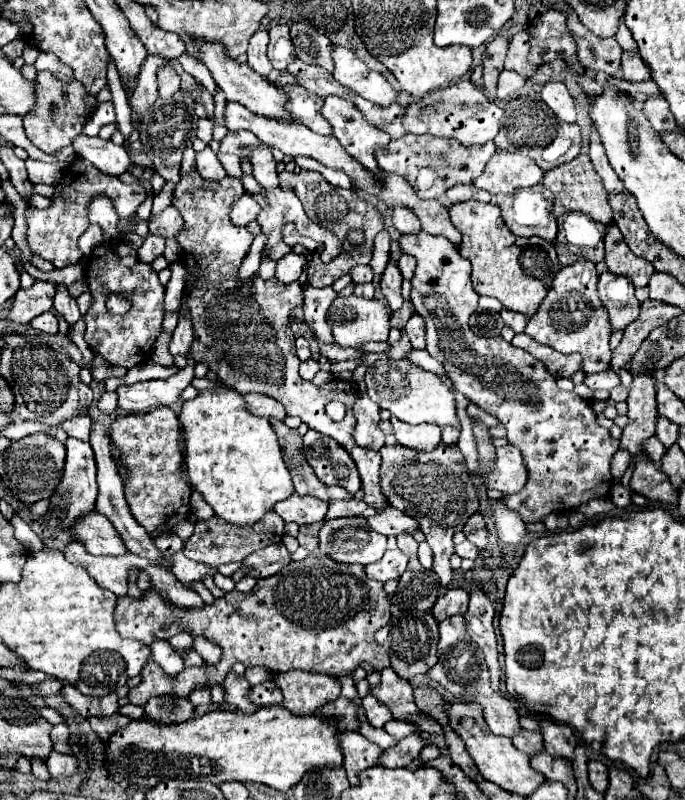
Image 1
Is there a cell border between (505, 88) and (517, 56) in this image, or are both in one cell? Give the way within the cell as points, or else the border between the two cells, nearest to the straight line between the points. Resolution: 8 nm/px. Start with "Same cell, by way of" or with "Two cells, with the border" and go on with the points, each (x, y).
Two cells, with the border (504, 69), (512, 70), (513, 72), (518, 72), (521, 76), (523, 76), (523, 78), (526, 78), (526, 81), (528, 83)

